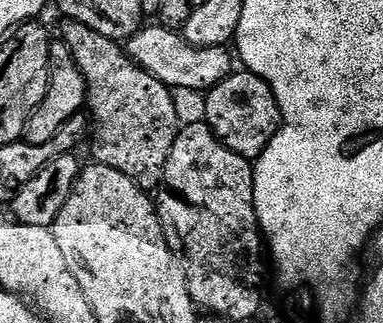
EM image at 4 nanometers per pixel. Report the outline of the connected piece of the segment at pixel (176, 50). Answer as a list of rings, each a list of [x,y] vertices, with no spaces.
[[[159,23],[152,24],[146,24],[129,38],[127,52],[133,62],[155,75],[155,79],[159,79],[170,89],[190,89],[191,92],[201,95],[223,83],[223,79],[227,79],[235,71],[234,54],[226,46],[197,49],[189,45],[180,32],[164,29]]]

